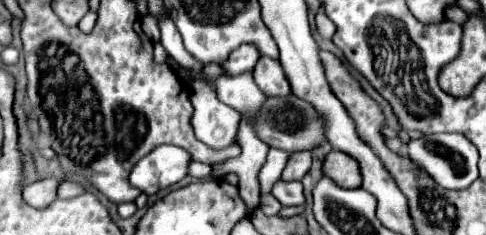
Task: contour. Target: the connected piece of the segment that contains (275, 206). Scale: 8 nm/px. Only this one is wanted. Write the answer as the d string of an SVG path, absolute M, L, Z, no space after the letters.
M266 193L266 195L260 195L260 209L262 209L262 213L266 217L272 217L272 215L278 215L280 213L282 205L272 195Z

